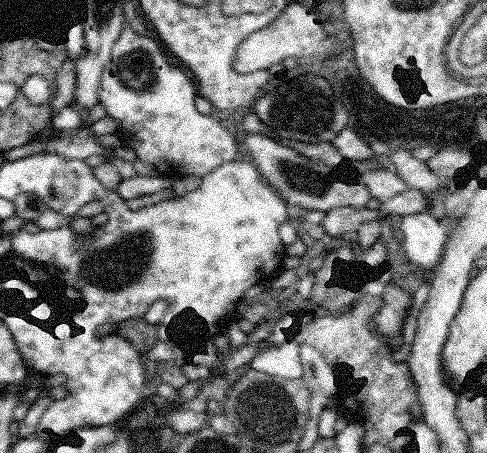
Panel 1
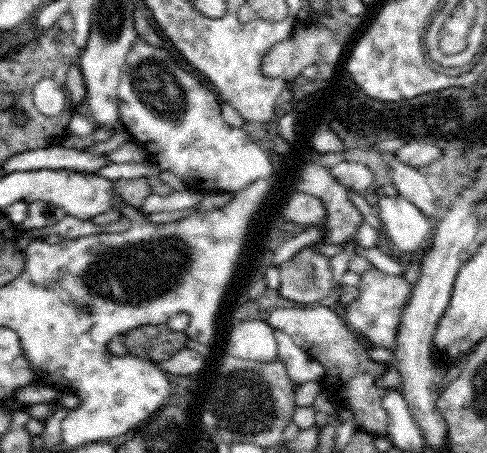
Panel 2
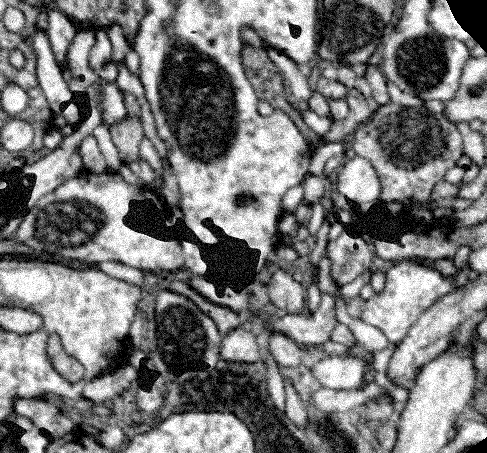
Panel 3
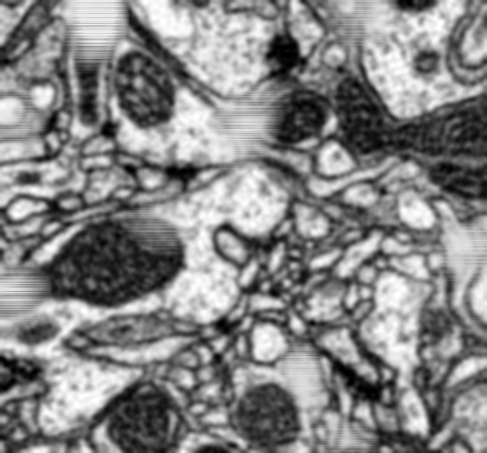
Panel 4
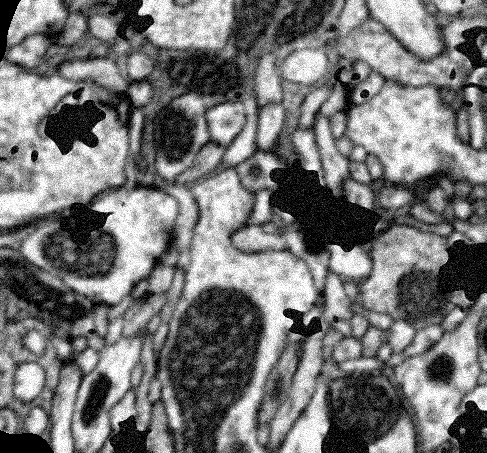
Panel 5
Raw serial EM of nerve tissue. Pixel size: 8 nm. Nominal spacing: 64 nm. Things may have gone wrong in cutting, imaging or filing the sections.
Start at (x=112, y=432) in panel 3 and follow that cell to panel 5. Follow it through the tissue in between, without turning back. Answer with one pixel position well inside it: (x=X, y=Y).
(x=103, y=26)

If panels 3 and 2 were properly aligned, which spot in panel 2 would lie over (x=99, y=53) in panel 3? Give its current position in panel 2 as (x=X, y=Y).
(x=35, y=216)

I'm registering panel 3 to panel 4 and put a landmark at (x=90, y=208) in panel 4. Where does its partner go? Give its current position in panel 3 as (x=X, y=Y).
(x=140, y=111)

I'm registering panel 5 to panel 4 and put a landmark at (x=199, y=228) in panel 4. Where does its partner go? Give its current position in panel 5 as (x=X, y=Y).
(x=224, y=266)

